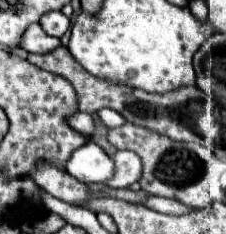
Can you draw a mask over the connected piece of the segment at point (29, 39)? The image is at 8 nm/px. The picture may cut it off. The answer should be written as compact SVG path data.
M34 23L34 27L28 27L26 35L22 37L22 49L26 49L28 53L50 53L58 47L62 47L62 41L44 33L38 23Z

